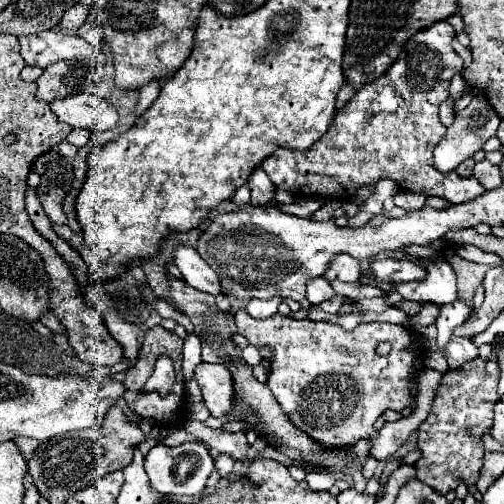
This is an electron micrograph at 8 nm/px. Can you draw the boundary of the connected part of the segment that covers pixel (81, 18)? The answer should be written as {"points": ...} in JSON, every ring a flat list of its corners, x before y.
{"points":[[73,5,67,13,63,13,61,21,59,21,59,27,63,31,69,31,69,33,75,33,87,19,87,7,83,5]]}

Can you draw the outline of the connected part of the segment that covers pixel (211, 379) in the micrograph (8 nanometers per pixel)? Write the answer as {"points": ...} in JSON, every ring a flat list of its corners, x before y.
{"points":[[201,363,195,369,195,379,203,393,203,403,213,417,221,417,229,413,229,405,233,405,233,379,225,365]]}

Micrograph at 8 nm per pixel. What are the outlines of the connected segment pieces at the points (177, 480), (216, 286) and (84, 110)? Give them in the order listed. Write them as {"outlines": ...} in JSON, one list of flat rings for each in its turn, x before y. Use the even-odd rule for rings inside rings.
{"outlines":[[[157,443,145,457,145,471,153,489,165,497,173,495,199,495,205,489,205,481,213,471,213,459,205,445,201,443,183,443,181,447,167,447]],[[177,247,175,251,175,265,181,269,185,283,191,287,205,291,209,295,221,293,221,281,217,273,199,257,199,253,191,247]],[[77,93,71,97,61,97,49,103,59,121,75,127,75,129,91,129,91,131,107,131,117,125,117,109,109,105,103,97]]]}

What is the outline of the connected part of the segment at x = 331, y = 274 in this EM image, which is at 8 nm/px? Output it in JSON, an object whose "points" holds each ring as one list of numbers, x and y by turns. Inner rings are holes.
{"points":[[337,255,333,259,333,265,325,273,327,279,339,279,339,281,351,281,355,283,361,277,361,265,359,261,353,261,349,255]]}

